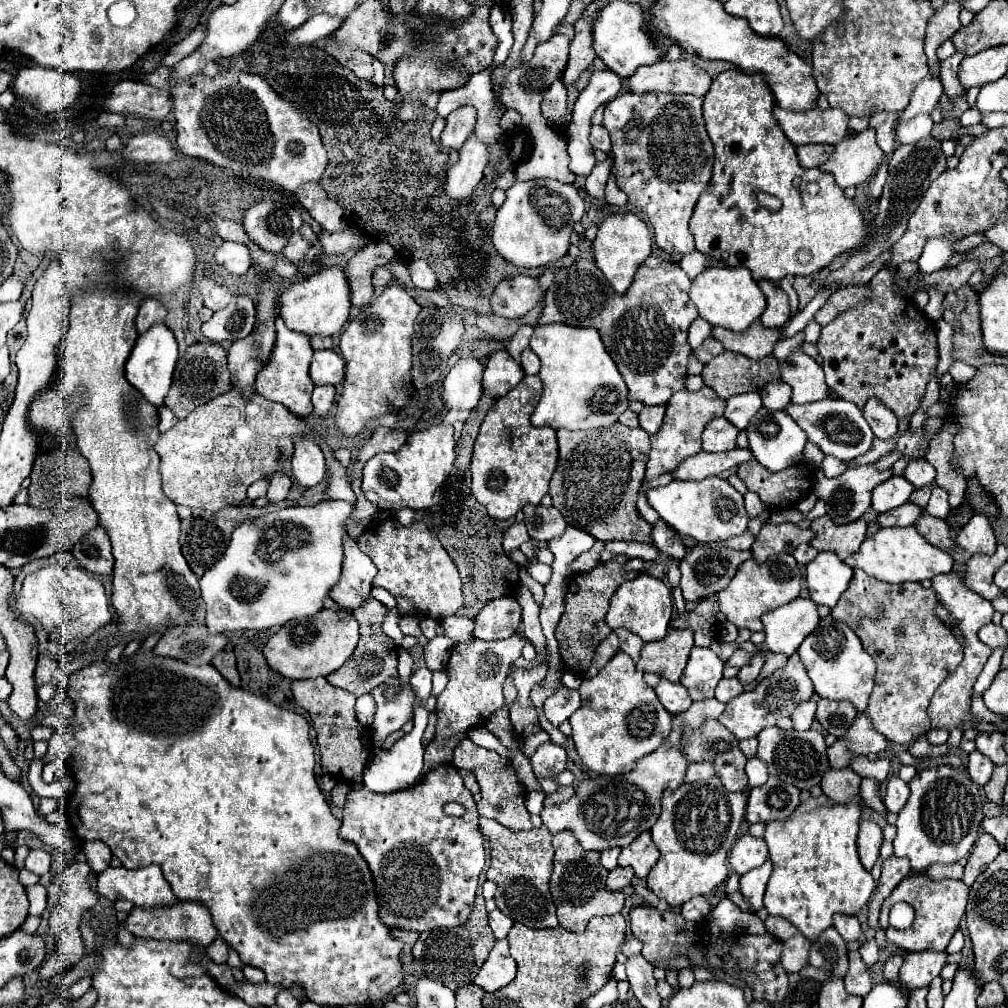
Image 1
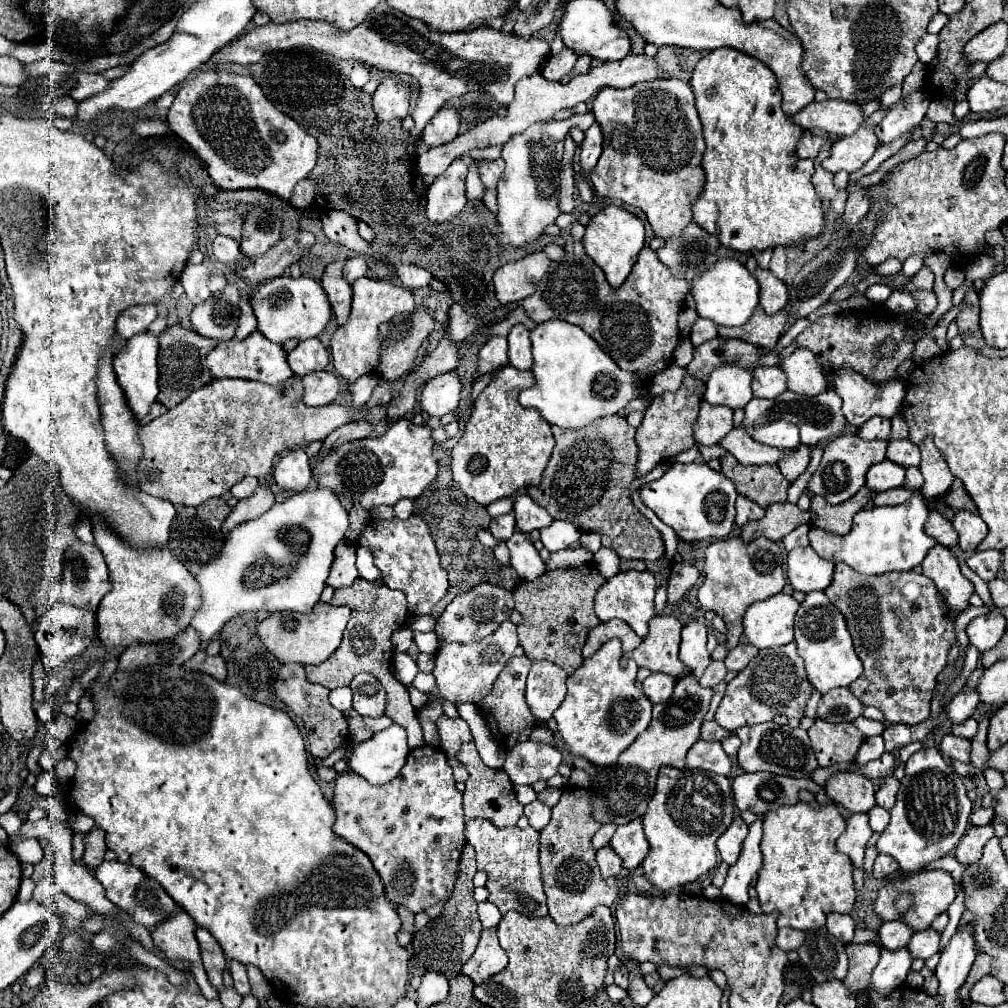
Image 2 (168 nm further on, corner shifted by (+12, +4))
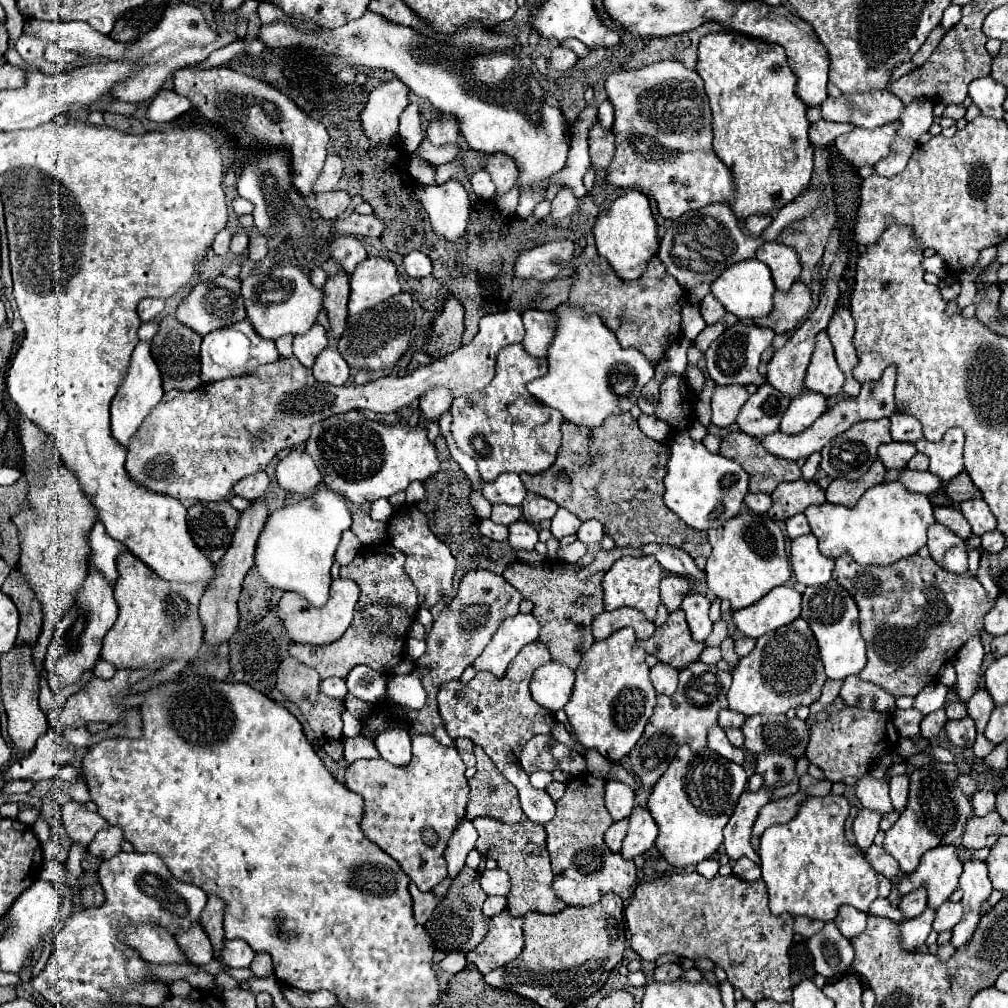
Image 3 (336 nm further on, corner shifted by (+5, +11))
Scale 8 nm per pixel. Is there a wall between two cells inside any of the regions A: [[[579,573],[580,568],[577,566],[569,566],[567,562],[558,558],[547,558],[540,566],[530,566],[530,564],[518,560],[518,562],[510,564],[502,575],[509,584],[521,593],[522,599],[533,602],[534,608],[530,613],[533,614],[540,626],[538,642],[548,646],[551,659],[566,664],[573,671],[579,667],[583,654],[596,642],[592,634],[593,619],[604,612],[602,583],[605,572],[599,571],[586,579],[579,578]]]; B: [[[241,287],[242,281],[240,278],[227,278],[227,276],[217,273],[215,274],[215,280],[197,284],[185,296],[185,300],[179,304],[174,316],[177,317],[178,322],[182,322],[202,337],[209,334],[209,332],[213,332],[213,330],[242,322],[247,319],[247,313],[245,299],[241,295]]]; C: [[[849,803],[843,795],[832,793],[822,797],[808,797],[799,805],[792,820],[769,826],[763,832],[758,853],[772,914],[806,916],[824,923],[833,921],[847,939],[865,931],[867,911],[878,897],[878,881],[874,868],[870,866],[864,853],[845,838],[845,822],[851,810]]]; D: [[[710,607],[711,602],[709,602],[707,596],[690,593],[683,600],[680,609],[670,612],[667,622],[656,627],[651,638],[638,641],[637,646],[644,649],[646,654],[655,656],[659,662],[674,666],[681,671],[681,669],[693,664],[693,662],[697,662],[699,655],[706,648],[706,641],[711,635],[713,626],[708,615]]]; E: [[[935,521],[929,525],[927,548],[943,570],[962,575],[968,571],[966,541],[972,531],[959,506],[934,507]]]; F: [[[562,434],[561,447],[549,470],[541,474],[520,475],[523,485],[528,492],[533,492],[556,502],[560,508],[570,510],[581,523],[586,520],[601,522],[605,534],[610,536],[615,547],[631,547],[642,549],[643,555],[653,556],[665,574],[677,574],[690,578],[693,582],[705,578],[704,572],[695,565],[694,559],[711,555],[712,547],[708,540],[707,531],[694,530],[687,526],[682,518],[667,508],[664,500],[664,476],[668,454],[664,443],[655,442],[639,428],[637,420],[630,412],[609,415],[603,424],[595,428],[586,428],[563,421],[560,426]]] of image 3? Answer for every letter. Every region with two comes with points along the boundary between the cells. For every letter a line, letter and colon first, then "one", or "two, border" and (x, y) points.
A: one
B: one
C: two, border (866, 913), (852, 905), (843, 904), (837, 911), (834, 920)
D: two, border (680, 608), (685, 615), (691, 637), (696, 641), (705, 643)
E: two, border (935, 521), (946, 525), (965, 541)
F: two, border (641, 548), (646, 543), (666, 543), (680, 547), (694, 558)

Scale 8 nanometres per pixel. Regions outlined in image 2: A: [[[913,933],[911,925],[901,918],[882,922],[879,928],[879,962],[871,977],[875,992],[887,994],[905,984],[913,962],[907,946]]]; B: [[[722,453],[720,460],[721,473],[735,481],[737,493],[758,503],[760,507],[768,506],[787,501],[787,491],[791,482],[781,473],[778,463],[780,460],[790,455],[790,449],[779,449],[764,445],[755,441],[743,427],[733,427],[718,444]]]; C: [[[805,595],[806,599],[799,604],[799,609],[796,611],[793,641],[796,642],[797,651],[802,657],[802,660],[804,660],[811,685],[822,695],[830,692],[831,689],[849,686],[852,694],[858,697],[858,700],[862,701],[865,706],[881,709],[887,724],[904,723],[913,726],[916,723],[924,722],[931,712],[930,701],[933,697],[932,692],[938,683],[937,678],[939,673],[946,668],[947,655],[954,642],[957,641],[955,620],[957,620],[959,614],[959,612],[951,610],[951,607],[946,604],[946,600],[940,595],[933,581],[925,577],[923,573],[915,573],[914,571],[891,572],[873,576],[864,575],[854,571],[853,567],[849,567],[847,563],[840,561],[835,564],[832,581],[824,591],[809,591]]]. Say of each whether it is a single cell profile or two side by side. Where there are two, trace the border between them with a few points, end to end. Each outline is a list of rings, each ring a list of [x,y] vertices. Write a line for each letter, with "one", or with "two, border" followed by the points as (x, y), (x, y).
A: two, border (880, 946), (884, 945), (890, 949), (899, 948), (903, 945), (906, 946)
B: two, border (724, 452), (730, 452), (743, 464), (761, 463), (776, 465)
C: two, border (824, 591), (843, 615), (854, 652), (862, 663), (862, 672), (849, 686)

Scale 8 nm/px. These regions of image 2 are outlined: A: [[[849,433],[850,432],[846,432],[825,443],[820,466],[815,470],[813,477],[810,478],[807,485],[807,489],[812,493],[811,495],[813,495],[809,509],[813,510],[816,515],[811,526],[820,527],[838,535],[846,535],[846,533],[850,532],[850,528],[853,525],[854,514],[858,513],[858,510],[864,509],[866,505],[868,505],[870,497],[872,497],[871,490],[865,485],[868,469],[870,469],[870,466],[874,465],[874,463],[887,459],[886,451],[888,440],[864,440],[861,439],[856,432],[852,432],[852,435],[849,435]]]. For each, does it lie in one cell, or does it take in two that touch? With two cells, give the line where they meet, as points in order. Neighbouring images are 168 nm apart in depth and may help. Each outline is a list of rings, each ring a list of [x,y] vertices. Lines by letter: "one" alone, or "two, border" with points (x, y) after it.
A: two, border (864, 485), (838, 504), (832, 504), (823, 496), (817, 494), (813, 496)

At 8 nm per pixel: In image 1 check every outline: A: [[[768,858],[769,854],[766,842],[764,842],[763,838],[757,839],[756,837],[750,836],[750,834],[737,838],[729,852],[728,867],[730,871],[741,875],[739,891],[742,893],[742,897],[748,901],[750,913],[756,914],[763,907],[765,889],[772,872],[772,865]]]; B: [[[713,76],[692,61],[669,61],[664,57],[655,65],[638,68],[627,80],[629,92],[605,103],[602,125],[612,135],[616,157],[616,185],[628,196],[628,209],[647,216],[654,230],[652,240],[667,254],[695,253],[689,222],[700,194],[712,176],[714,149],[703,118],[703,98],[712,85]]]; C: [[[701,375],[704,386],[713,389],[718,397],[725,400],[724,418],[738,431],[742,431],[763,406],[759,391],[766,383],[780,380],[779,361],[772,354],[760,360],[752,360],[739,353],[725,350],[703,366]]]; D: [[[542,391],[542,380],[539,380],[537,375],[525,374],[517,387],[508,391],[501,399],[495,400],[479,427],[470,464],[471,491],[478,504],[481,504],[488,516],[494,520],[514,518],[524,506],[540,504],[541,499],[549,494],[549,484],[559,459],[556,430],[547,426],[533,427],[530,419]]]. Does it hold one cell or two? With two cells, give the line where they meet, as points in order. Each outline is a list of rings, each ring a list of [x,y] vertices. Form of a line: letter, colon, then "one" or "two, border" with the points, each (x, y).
A: two, border (767, 858), (763, 864), (750, 869), (741, 876)
B: two, border (629, 92), (689, 93), (702, 98)
C: two, border (758, 392), (743, 392), (725, 400)
D: one

